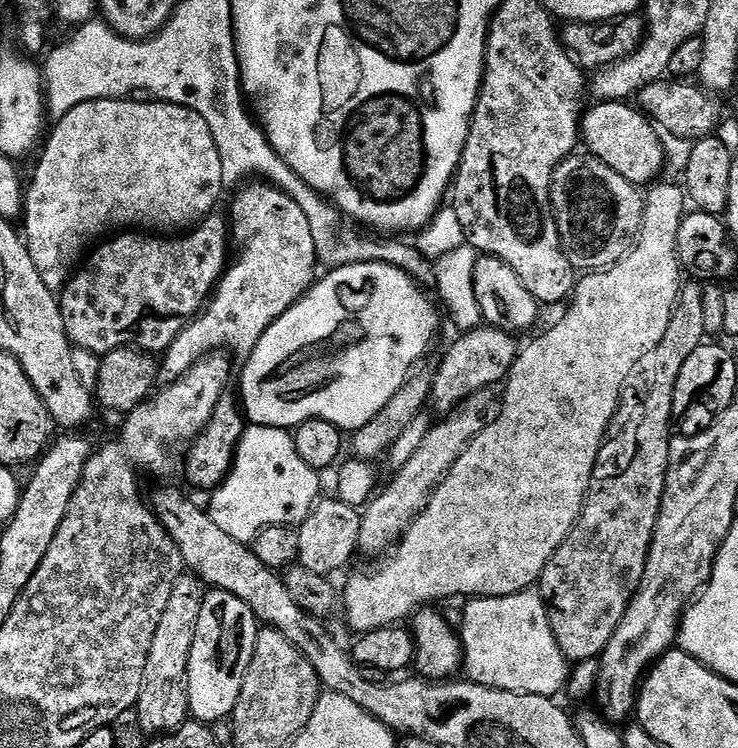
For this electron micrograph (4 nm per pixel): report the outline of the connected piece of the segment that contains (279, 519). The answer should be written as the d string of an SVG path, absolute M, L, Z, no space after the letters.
M245 427L228 477L206 504L208 516L230 538L251 545L252 539L270 526L299 526L321 499L321 473L302 462L292 438L293 433L286 428Z

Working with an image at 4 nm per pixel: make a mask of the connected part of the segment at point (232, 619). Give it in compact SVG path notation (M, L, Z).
M219 590L209 591L205 595L188 663L188 710L193 721L216 726L219 720L227 721L231 717L238 694L242 694L242 682L246 682L246 670L250 670L250 658L254 658L257 631L258 621L254 610L250 610L242 598L234 598L234 594Z

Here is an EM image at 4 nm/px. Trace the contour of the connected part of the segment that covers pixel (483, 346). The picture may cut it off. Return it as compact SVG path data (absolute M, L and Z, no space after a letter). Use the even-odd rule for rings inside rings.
M481 326L456 337L458 337L457 340L449 346L448 353L441 360L438 370L435 369L432 375L432 398L430 404L433 409L436 407L440 414L452 412L462 401L470 399L476 392L491 389L493 387L491 384L498 383L497 385L499 385L501 382L507 381L508 371L512 369L516 361L518 351L517 337L511 332L503 332L501 328Z

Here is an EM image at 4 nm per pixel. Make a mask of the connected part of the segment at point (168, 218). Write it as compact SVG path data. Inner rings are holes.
M144 98L91 100L82 102L82 106L74 106L74 110L59 117L53 124L56 125L53 128L51 125L43 141L42 151L39 153L40 161L37 162L36 169L32 172L32 181L27 181L22 217L22 235L28 241L30 258L34 258L34 266L38 269L42 282L46 282L50 291L59 293L68 283L70 273L85 255L84 247L87 244L95 245L101 238L119 233L121 230L147 230L152 234L180 234L185 230L195 228L201 220L208 219L217 211L216 203L220 200L220 191L225 191L226 188L222 182L222 158L218 154L214 134L210 134L210 126L206 126L206 118L202 118L202 114L198 114L193 108L163 102L149 102Z

